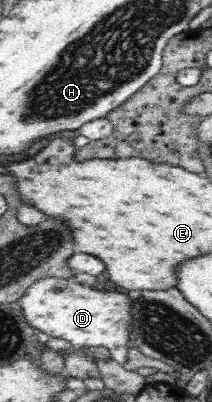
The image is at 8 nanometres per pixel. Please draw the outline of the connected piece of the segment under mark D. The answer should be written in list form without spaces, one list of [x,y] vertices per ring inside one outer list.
[[[48,277],[37,280],[25,292],[25,295],[19,298],[18,305],[20,305],[24,319],[30,327],[36,327],[38,331],[46,333],[49,337],[64,339],[72,344],[72,348],[108,348],[110,354],[112,354],[112,360],[119,364],[128,363],[128,349],[131,345],[131,343],[128,343],[128,337],[130,337],[130,307],[132,305],[130,305],[130,299],[126,295],[91,289],[91,287],[79,285],[71,279]]]

